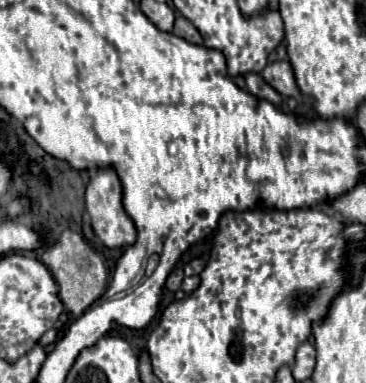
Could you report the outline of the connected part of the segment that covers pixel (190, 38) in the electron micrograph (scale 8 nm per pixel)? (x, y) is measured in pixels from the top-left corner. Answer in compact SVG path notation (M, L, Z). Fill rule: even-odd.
M179 16L179 18L175 20L173 34L179 36L179 38L183 38L183 40L187 40L187 42L191 42L191 44L203 44L203 38L201 38L201 34L197 32L197 28L195 28L187 18L183 18L183 16Z

